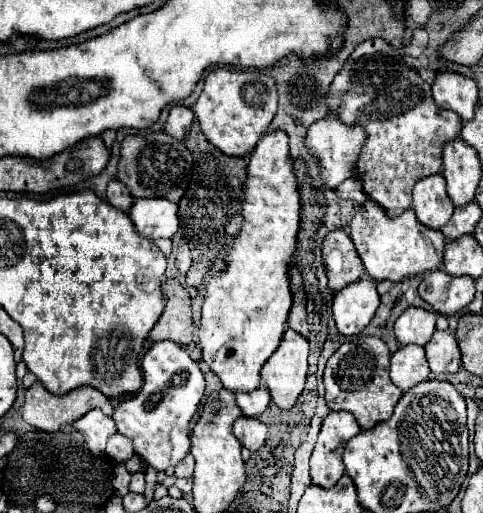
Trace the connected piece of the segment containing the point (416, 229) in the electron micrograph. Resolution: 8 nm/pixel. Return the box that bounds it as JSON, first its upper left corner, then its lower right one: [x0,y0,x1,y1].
[349,199,445,281]

